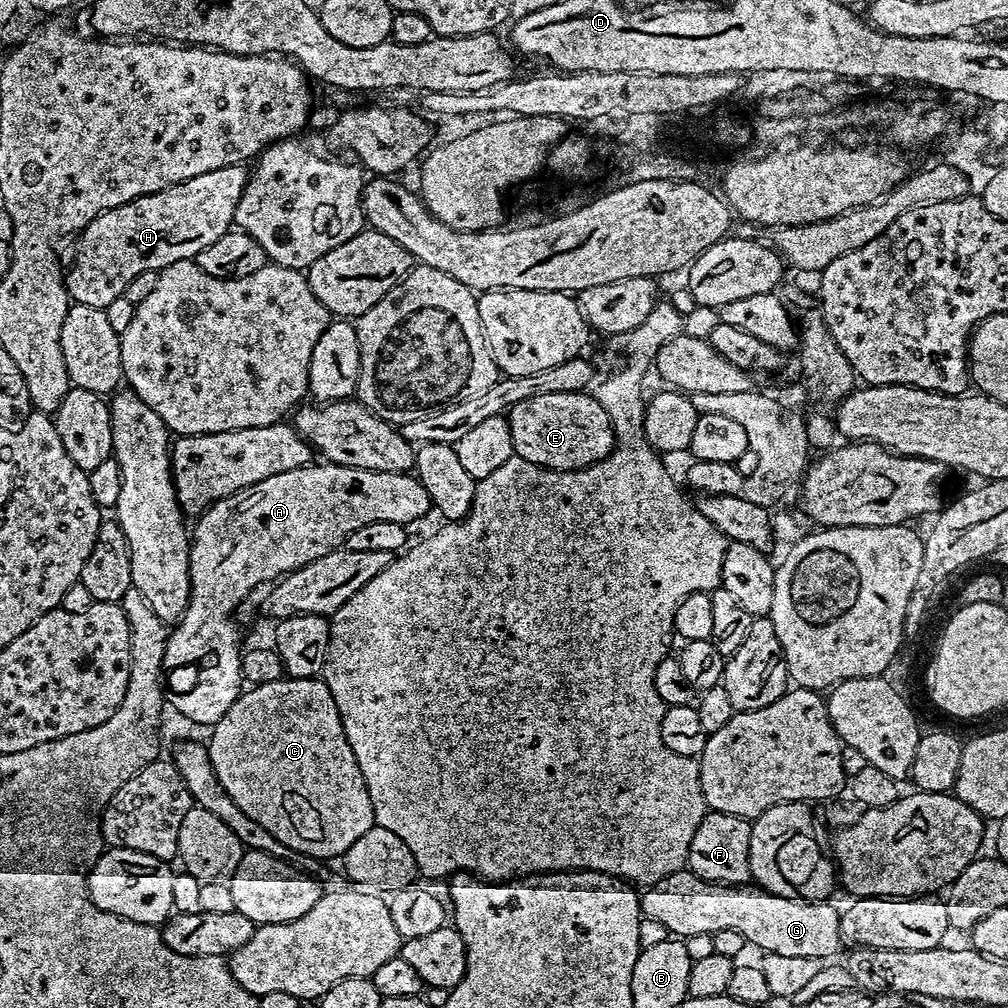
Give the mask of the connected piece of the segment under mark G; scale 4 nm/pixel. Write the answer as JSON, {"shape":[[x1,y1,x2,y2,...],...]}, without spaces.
{"shape":[[681,870,662,878,662,882,649,884,643,889,640,898,640,911,643,918,654,918,662,922,666,930,676,938,706,934,718,930,738,930,749,945,760,948,761,953,786,954,790,958,814,958,824,962,840,948,840,912,832,902,823,900,795,900,782,898,778,894,765,892,759,886,737,886,734,884,711,884,690,870]]}

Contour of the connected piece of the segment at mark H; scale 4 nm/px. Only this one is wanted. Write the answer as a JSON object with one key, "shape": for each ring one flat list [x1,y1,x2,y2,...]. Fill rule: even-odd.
{"shape":[[244,164,222,166,94,218,79,233,80,253,66,272,69,297,77,304,106,310,143,271,159,272,174,262,195,258,198,250,233,227,238,198,242,198,249,175]]}

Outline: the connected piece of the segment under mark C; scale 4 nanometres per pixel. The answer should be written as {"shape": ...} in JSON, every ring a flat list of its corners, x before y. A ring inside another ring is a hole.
{"shape":[[285,678,249,687,247,690,241,691,240,697,230,706,230,710,226,710,226,714,222,714,222,718,214,725,211,732,212,741,208,740,206,745,209,760,217,774,218,782,222,782,226,794,230,794,230,798,234,798,238,807,250,818,254,818,254,822,266,826,266,830,270,830,270,834,274,834,274,838,278,838,278,842,286,842,286,846,304,852,307,856,321,858,336,856,336,858,340,858,343,857,346,850,350,850,350,846,354,846,354,842,358,842,358,838,362,838,362,834,366,834,366,830,370,830,375,825,374,806,370,802,370,790,366,790,366,778,362,778,362,770,358,770,358,762,354,758,354,750,350,750,350,742,346,738,346,730,342,726,342,718,338,714,338,706,334,702,334,694,330,694,323,679,293,680]]}

